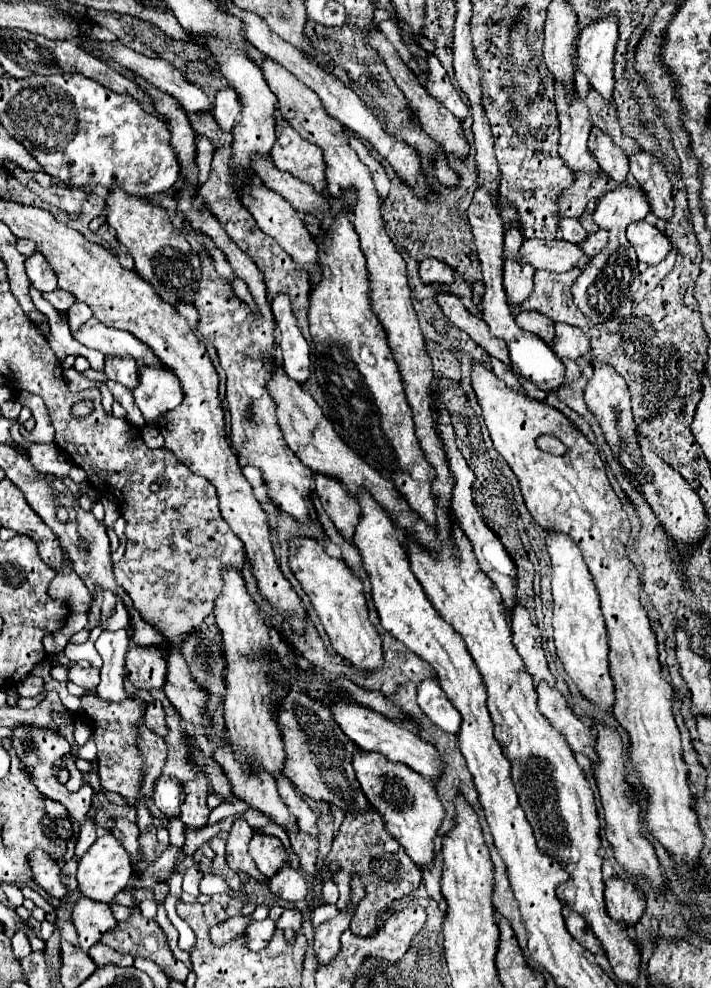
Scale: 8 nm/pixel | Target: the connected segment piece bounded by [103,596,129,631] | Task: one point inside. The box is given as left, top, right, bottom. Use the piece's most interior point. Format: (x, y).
(120, 620)

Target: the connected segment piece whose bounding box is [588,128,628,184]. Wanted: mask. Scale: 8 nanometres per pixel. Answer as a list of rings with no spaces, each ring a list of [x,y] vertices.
[[[592,128],[588,144],[600,170],[622,184],[628,176],[628,156],[622,152],[622,148],[612,144],[612,140],[598,128]]]

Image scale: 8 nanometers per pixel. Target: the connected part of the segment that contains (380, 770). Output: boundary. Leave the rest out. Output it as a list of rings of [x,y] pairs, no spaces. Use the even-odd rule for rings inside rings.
[[[358,752],[352,760],[356,778],[362,786],[362,792],[366,794],[370,806],[382,814],[386,822],[386,830],[400,842],[400,846],[406,850],[406,854],[418,864],[418,868],[424,872],[432,868],[434,862],[434,836],[438,834],[442,820],[446,816],[442,802],[438,800],[438,794],[434,786],[422,778],[418,772],[408,768],[400,762],[390,762],[382,754],[374,752]]]

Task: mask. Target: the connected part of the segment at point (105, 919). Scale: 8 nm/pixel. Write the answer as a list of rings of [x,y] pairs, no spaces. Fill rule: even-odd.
[[[82,894],[74,906],[72,918],[74,918],[74,926],[78,930],[80,948],[84,952],[88,952],[94,944],[98,944],[106,932],[110,932],[110,930],[114,930],[114,926],[118,926],[118,920],[112,916],[112,910],[108,904],[88,900]]]

